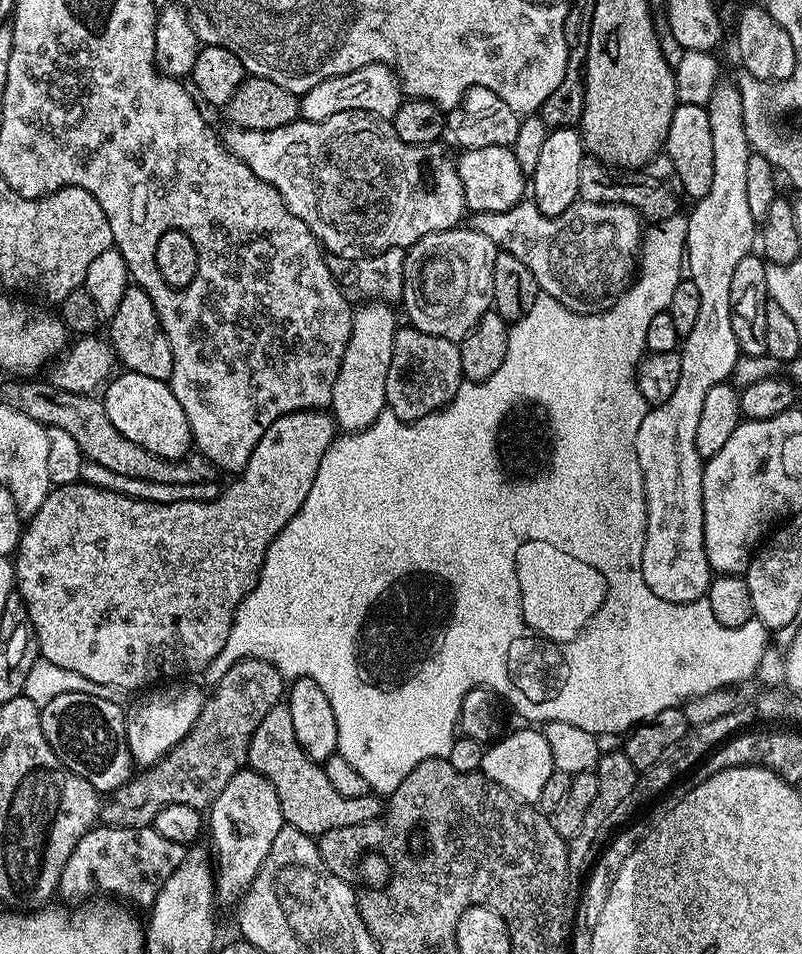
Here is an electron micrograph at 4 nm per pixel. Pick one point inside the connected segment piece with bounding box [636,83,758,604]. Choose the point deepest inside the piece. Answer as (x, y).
(721, 230)

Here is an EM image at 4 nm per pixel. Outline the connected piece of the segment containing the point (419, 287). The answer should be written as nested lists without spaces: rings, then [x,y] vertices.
[[[471,226],[426,234],[404,253],[404,298],[407,323],[438,338],[462,341],[493,307],[494,258],[498,249]]]

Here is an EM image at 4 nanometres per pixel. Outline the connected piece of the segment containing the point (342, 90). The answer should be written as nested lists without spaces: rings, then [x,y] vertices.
[[[367,64],[358,70],[350,70],[350,74],[326,78],[326,82],[318,82],[318,86],[306,90],[300,96],[300,116],[310,122],[322,122],[334,114],[354,110],[391,121],[401,102],[402,89],[396,73],[384,64]]]

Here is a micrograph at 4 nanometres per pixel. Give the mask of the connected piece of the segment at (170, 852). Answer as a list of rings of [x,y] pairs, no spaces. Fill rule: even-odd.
[[[98,824],[79,839],[67,859],[60,879],[59,899],[68,900],[73,896],[76,902],[80,902],[103,894],[120,902],[129,900],[137,904],[132,905],[137,909],[151,909],[152,903],[158,898],[158,890],[162,890],[166,878],[170,878],[170,874],[185,860],[186,852],[185,845],[167,841],[150,826],[110,827]]]

